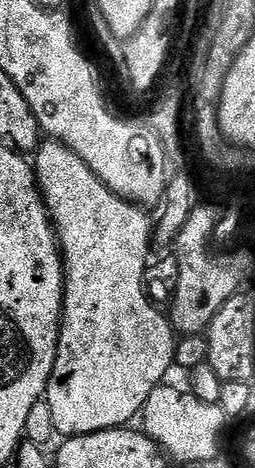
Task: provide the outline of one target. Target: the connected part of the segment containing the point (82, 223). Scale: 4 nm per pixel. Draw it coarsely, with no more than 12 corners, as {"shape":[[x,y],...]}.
{"shape":[[36,149],[65,261],[44,399],[62,437],[128,425],[174,367],[145,293],[154,221]]}

